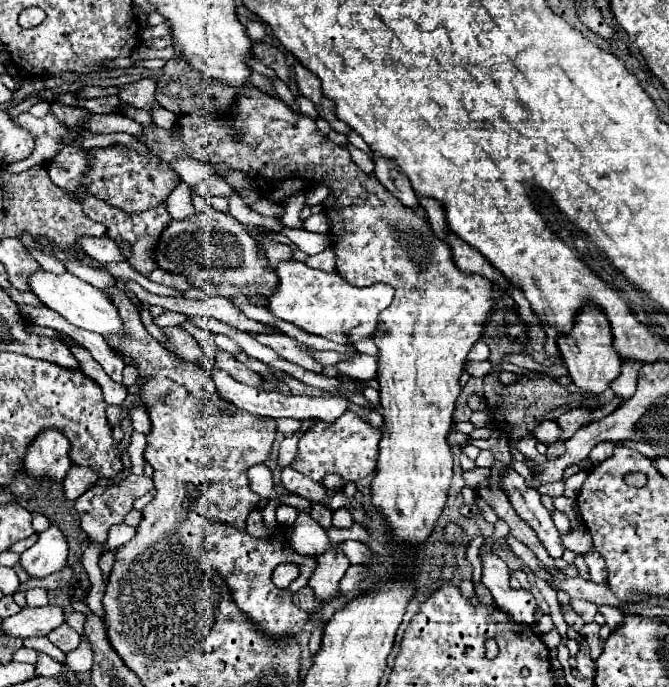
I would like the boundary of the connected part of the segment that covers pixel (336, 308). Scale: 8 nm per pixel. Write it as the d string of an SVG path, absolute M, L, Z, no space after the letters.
M300 261L280 263L276 267L278 287L270 295L268 309L296 327L322 335L334 343L354 345L360 339L374 337L378 329L378 317L384 307L389 307L394 297L390 285L376 283L370 287L350 285L338 271L320 271L312 269Z

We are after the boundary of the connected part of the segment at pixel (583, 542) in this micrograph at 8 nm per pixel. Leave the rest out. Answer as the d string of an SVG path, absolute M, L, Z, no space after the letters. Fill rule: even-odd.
M570 529L568 533L562 535L562 545L566 549L572 549L574 553L582 555L592 551L592 537L586 529Z

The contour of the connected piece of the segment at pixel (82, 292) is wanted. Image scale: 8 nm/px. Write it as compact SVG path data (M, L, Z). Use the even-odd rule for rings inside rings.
M40 271L40 273L34 273L30 277L30 287L32 287L34 295L46 307L56 311L64 319L68 319L72 325L76 325L80 329L86 329L86 331L94 331L102 337L110 337L110 335L124 337L126 335L120 313L118 313L118 307L112 303L112 299L104 291L100 291L94 285L74 277L72 273L54 275L54 273L48 273L48 271Z

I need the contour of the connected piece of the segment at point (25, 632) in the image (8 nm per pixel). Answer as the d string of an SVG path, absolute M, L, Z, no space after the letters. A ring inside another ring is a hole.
M44 605L38 609L24 607L20 613L2 621L2 629L8 637L42 637L64 623L64 609L58 605Z

